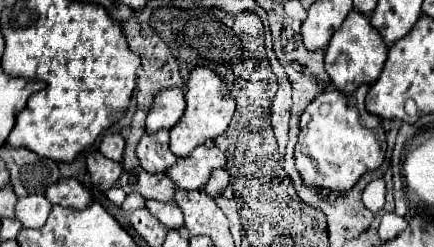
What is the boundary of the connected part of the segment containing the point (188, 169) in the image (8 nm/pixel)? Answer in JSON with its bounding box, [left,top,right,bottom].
[165,145,225,189]

